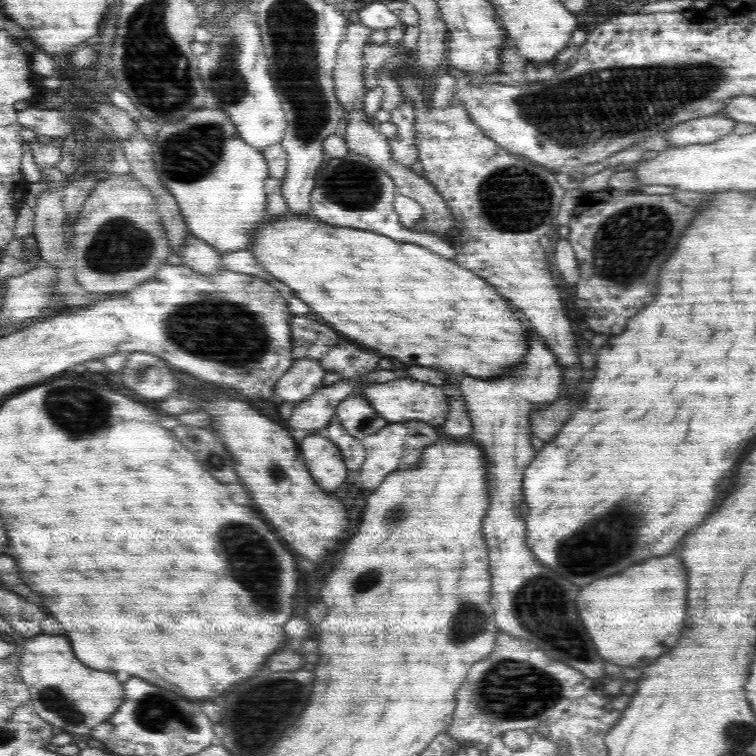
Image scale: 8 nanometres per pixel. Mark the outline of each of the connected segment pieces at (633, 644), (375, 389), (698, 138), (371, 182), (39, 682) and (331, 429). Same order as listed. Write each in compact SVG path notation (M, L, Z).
M662 556L592 582L580 590L576 606L604 660L614 664L638 664L640 668L676 644L676 636L680 636L680 628L684 628L684 592L688 592L684 564L680 564L676 556Z
M400 378L390 384L360 383L356 391L363 392L363 396L370 403L370 406L386 421L390 423L406 423L404 420L420 421L432 427L438 428L446 420L446 410L448 410L448 400L444 392L438 386L424 384L418 380L410 378Z
M722 114L693 117L692 120L682 121L666 129L666 140L670 147L680 147L690 144L713 144L730 135L736 126L734 119Z
M350 151L344 158L327 159L318 173L310 193L311 214L320 222L334 227L350 227L372 231L398 242L412 243L427 248L448 260L455 260L456 250L436 233L418 232L404 228L395 212L396 185L391 177L366 156Z
M34 636L24 642L24 650L21 655L19 666L21 680L27 686L32 706L36 714L46 723L50 723L57 732L68 732L74 734L91 734L92 729L102 724L107 718L119 710L124 702L125 693L122 684L116 680L116 674L112 672L98 672L92 670L76 656L72 656L72 648L68 648L68 640L62 636Z
M337 417L332 419L331 424L324 430L324 435L334 441L343 453L343 461L347 465L347 470L359 471L365 460L365 448L361 439L350 436L348 431L342 427L342 423L338 423Z

